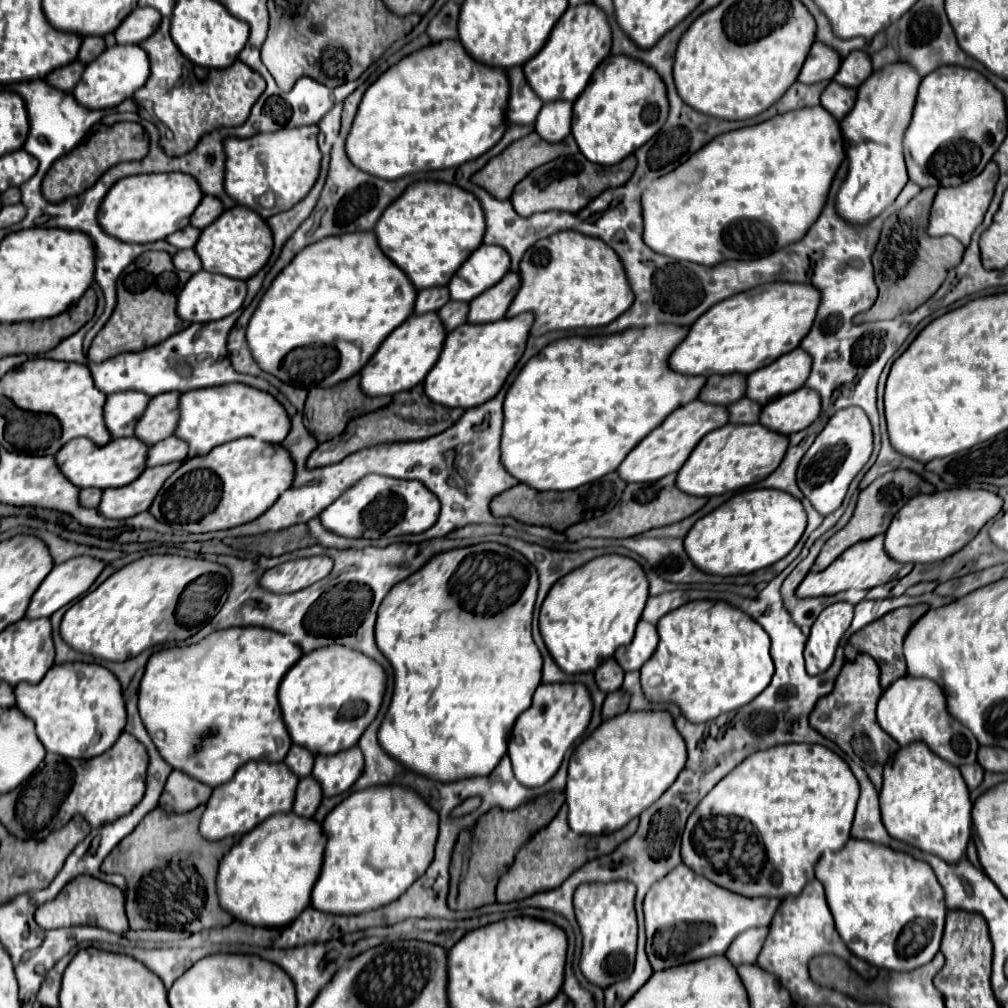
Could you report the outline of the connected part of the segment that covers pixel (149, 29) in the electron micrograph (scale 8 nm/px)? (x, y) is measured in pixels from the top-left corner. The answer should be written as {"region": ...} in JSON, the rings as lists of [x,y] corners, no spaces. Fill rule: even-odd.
{"region":[[[135,8],[115,30],[117,44],[141,44],[159,28],[159,22],[161,14],[155,8]]]}

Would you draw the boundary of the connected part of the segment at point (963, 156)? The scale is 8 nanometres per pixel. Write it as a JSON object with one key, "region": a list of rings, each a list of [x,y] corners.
{"region":[[[943,66],[921,80],[913,118],[903,136],[909,180],[919,188],[959,186],[975,178],[1007,134],[1003,94],[979,72]]]}

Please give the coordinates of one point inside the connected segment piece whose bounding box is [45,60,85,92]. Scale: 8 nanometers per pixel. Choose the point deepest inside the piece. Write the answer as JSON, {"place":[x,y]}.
{"place":[65,78]}

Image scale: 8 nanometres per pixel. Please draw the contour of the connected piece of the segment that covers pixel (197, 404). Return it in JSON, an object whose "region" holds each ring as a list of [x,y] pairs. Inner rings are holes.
{"region":[[[227,384],[203,390],[191,390],[179,398],[179,422],[175,436],[189,444],[189,458],[211,452],[215,446],[253,436],[261,442],[281,444],[289,432],[289,416],[285,408],[267,392],[249,388],[245,384]]]}

